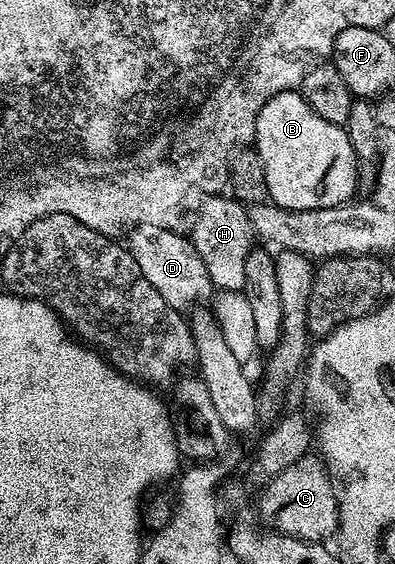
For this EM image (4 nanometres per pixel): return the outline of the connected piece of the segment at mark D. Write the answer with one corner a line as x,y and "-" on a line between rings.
134,228
129,231
130,234
130,242
128,241
128,249
130,254
136,260
136,264
140,264
140,272
144,272
144,280
148,280
148,284
152,284
152,288
156,288
156,292
160,292
160,296
164,296
164,300
166,301
167,306
171,306
173,310
179,312
186,312
189,311
191,308
189,306
194,306
197,302
202,302
211,297
212,294
212,287
210,284
210,277
208,276
208,272
204,268
204,260
200,260
200,256
196,252
196,248
194,247
194,243
190,241
189,237
183,236
181,238
181,233
178,230
156,230
153,231
149,228

